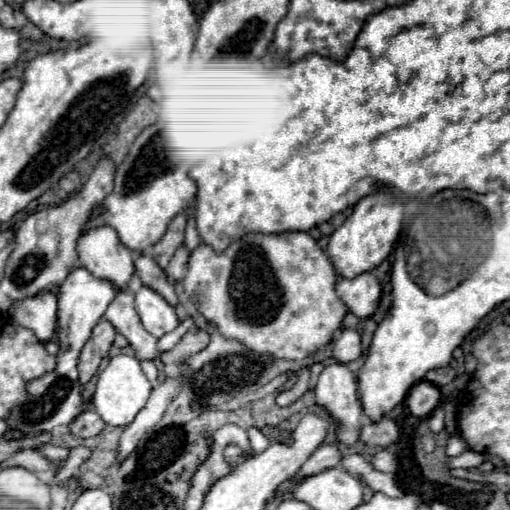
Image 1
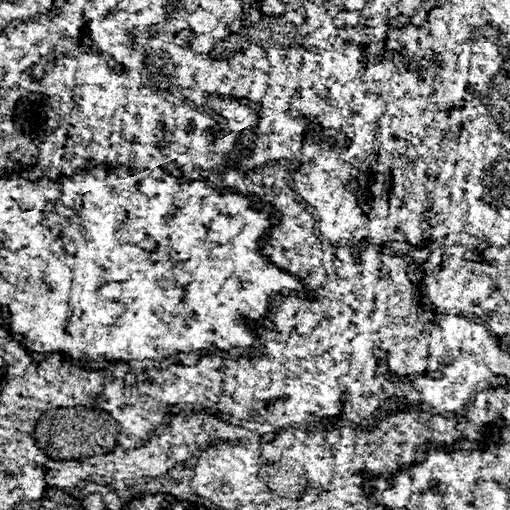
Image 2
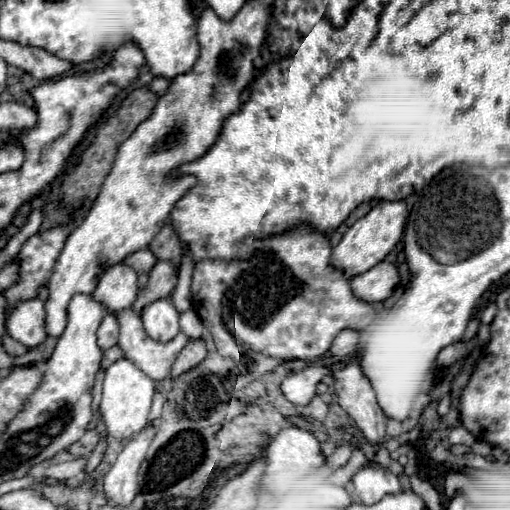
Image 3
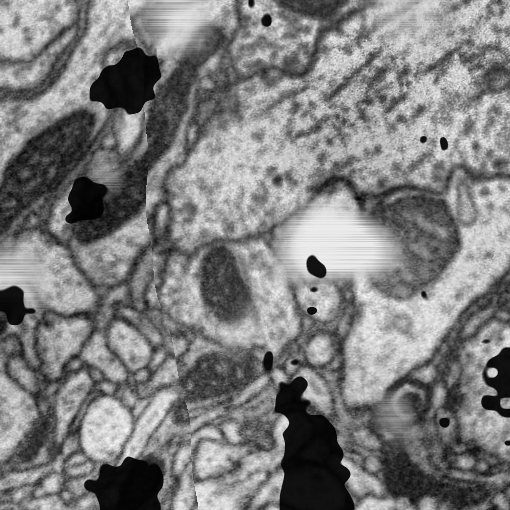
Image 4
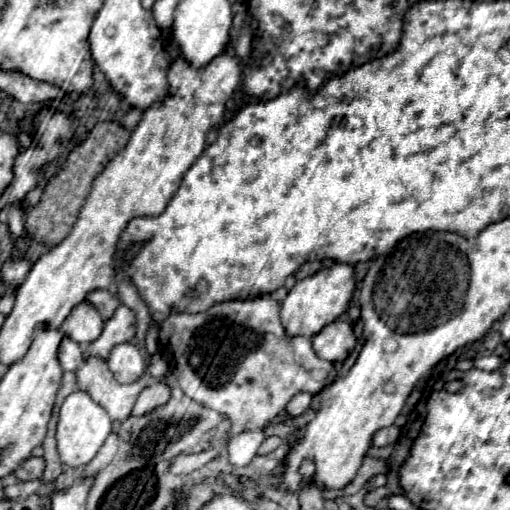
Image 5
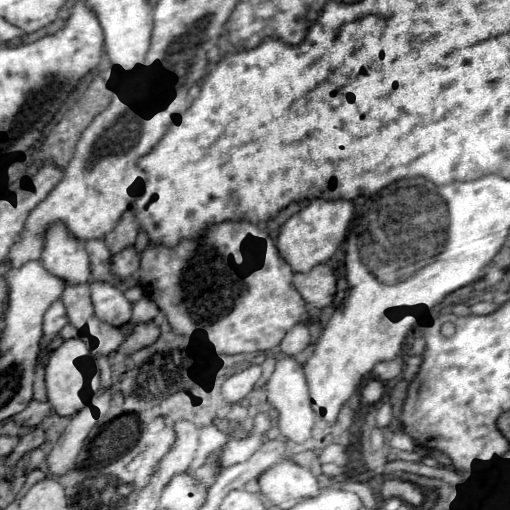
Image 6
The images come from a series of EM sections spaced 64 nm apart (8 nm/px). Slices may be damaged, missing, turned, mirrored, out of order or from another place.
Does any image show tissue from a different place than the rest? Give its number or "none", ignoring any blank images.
2

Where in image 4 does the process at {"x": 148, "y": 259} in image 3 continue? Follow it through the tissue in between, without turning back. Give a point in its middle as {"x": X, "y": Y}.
{"x": 139, "y": 320}

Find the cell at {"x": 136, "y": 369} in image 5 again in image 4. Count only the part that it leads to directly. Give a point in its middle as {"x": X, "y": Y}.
{"x": 136, "y": 352}

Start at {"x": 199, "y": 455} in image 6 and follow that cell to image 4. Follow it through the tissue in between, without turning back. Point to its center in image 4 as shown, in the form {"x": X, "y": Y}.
{"x": 231, "y": 430}

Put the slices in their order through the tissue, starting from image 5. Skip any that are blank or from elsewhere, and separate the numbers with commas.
5, 3, 6, 1, 4

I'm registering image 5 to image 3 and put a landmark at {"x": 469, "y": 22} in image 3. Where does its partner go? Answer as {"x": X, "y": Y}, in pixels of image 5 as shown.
{"x": 436, "y": 108}

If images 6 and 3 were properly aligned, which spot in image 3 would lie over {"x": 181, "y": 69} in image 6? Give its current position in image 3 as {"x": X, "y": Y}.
{"x": 229, "y": 78}

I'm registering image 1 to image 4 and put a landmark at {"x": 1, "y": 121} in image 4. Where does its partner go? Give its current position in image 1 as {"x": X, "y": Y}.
{"x": 48, "y": 65}

